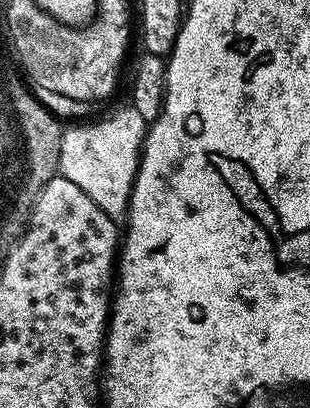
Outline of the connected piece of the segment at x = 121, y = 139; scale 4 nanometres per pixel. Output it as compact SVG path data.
M125 104L121 118L93 121L70 125L73 127L62 133L57 169L60 177L71 180L71 184L79 184L79 188L83 188L103 212L121 220L129 209L129 193L133 190L137 166L141 163L141 144L145 141L147 123L132 104Z

